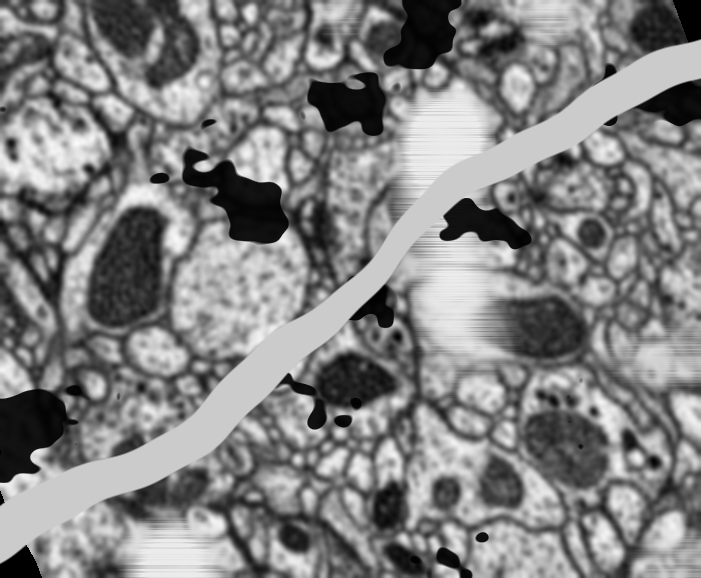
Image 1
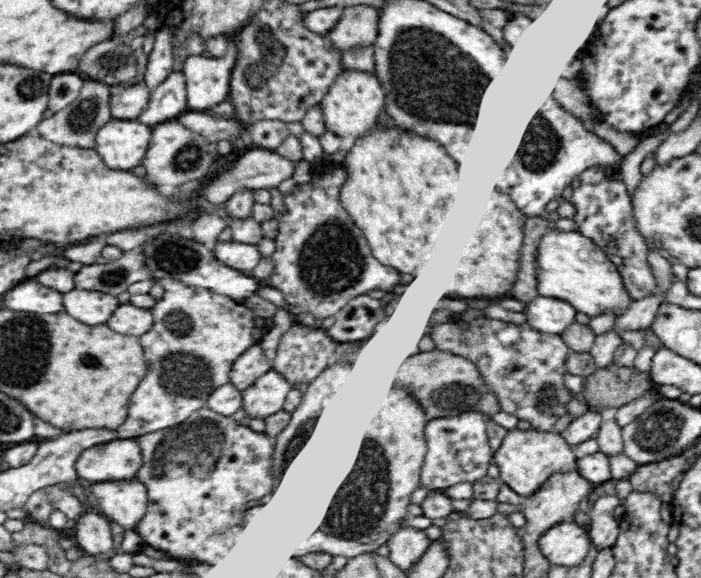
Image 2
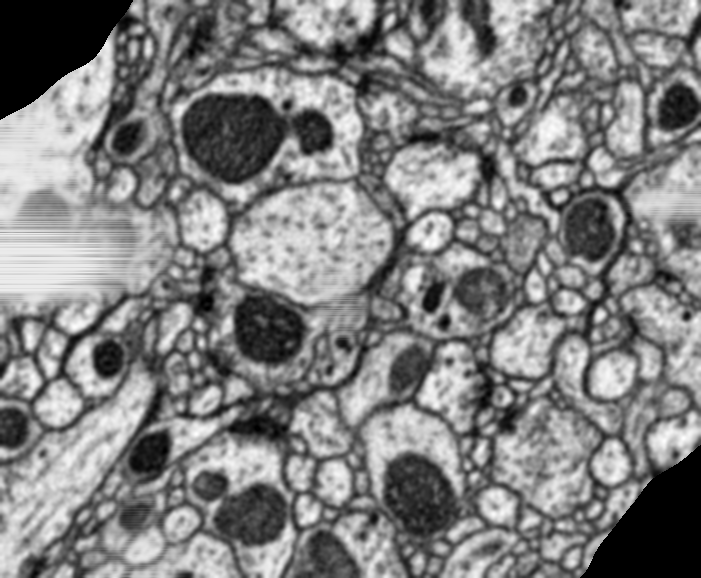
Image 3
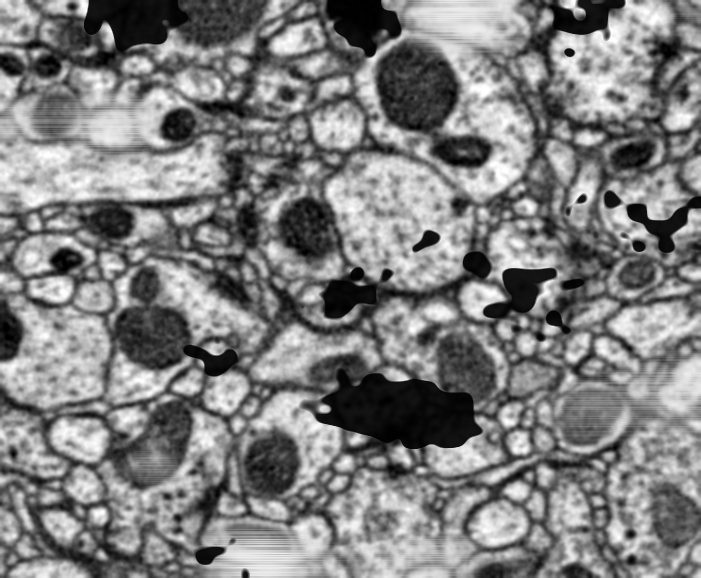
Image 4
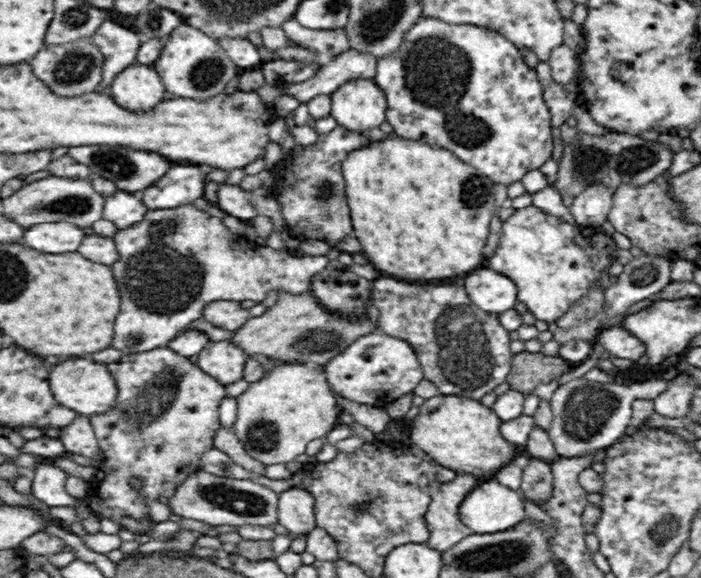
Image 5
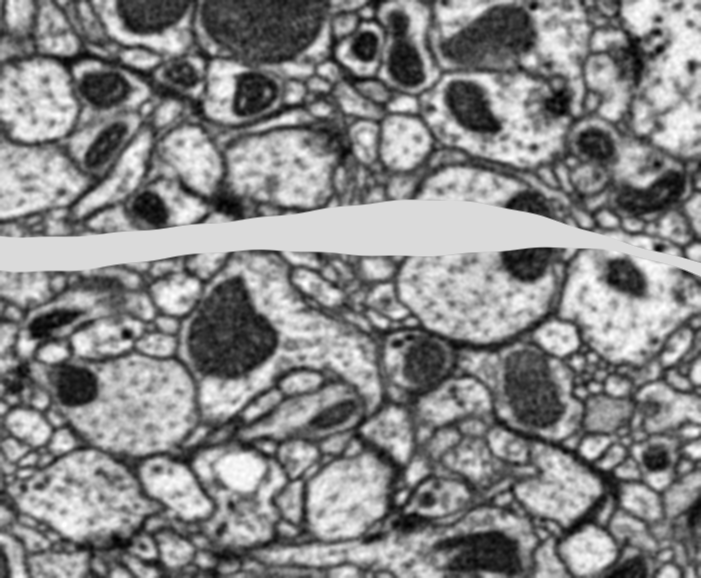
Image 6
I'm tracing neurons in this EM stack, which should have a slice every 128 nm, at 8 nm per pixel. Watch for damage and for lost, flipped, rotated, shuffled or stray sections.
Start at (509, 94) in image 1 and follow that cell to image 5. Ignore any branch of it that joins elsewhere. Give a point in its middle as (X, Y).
(494, 508)

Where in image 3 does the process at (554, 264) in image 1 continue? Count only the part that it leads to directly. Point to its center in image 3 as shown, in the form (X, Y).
(499, 506)

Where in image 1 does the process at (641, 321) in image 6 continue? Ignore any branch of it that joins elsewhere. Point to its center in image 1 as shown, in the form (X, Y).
(255, 173)

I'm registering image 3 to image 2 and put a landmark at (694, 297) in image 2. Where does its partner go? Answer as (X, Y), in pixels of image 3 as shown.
(512, 117)

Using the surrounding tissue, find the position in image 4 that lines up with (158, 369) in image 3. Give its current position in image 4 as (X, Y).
(195, 177)

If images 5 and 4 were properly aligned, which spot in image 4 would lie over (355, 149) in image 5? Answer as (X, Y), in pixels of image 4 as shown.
(340, 178)

